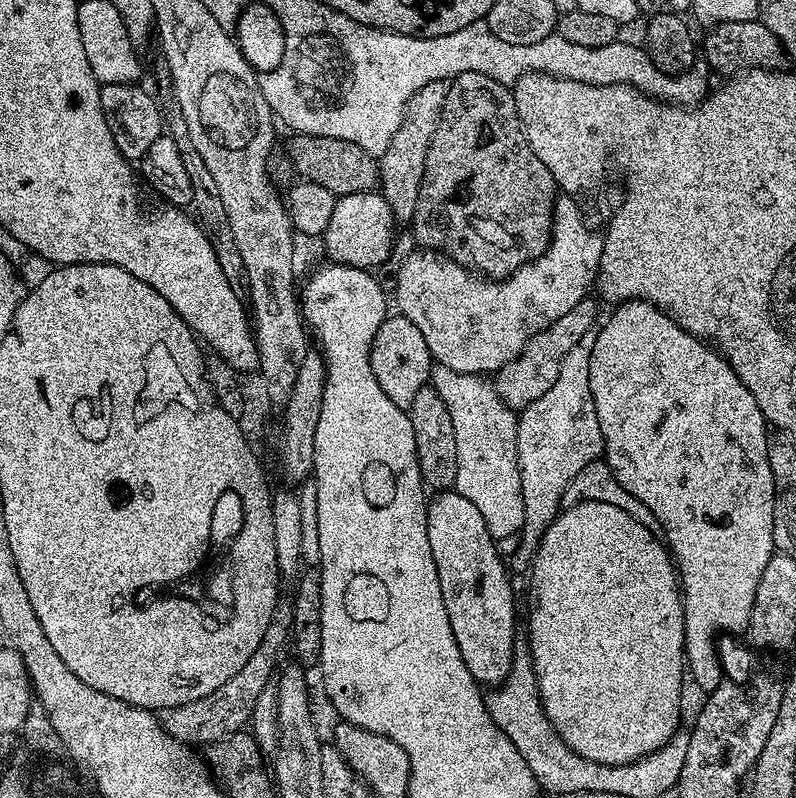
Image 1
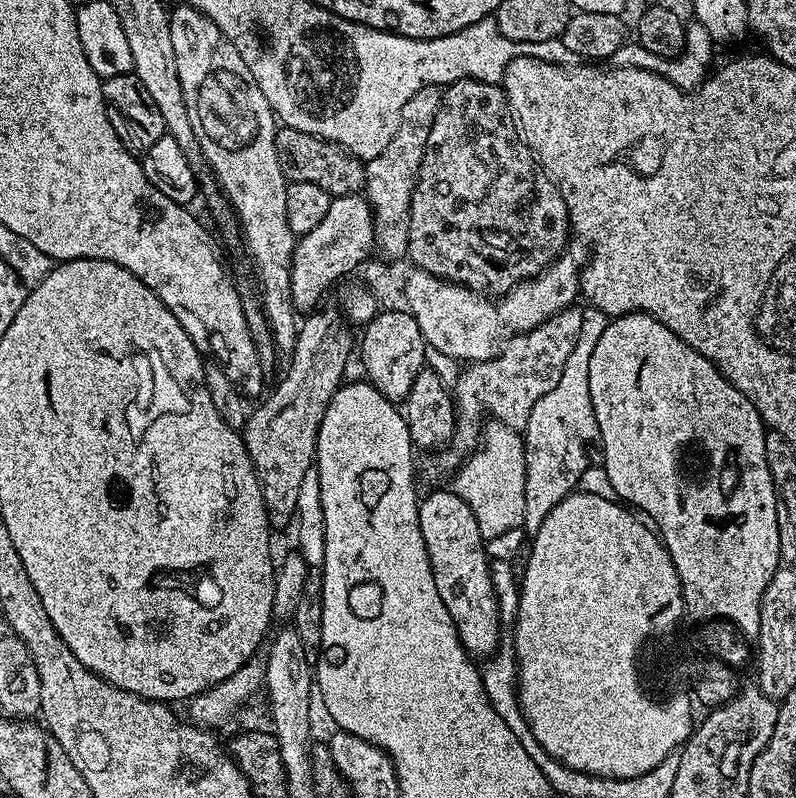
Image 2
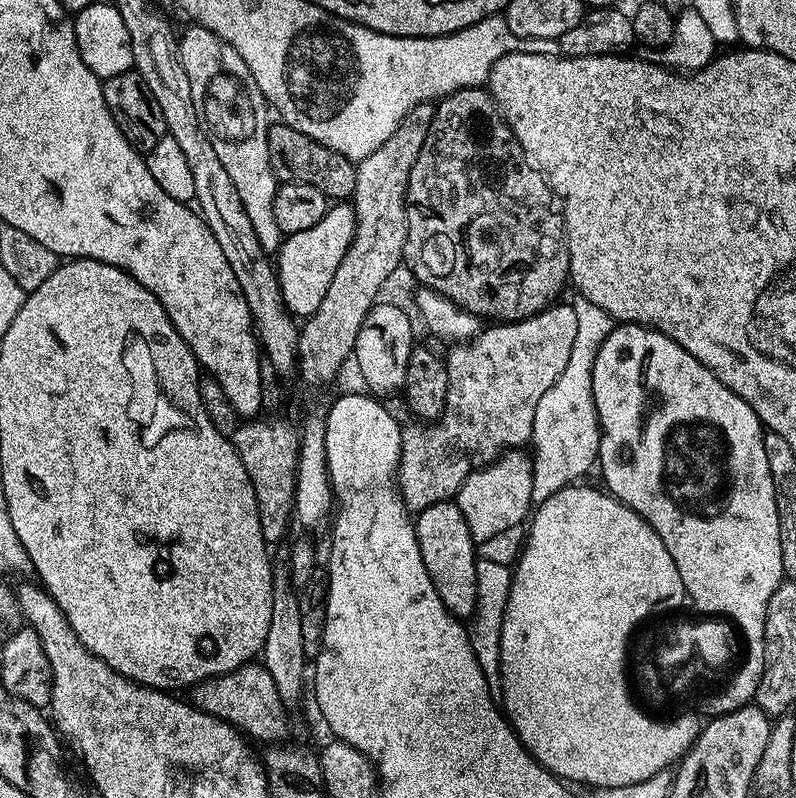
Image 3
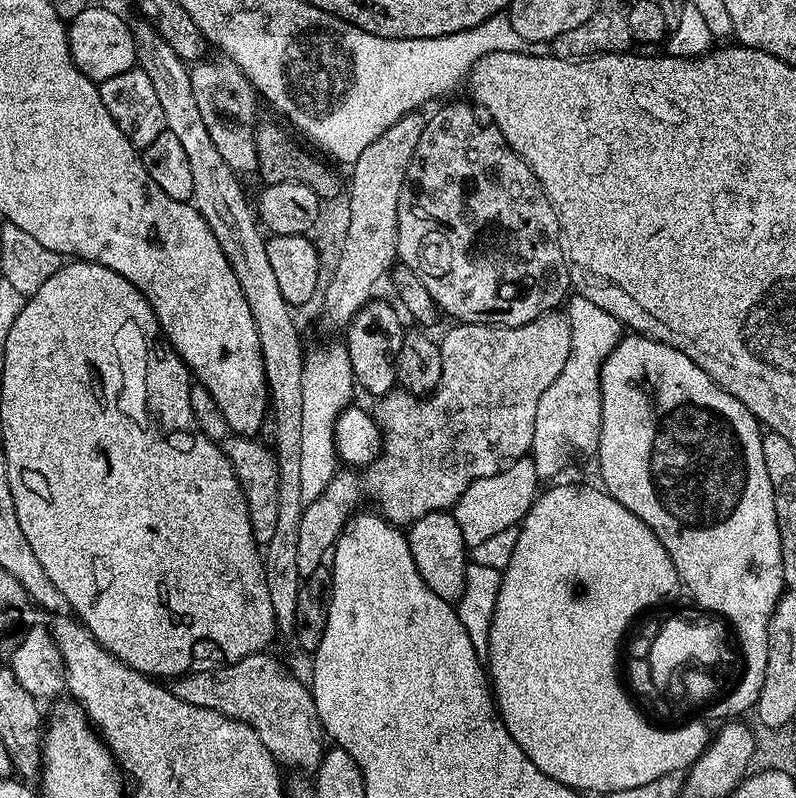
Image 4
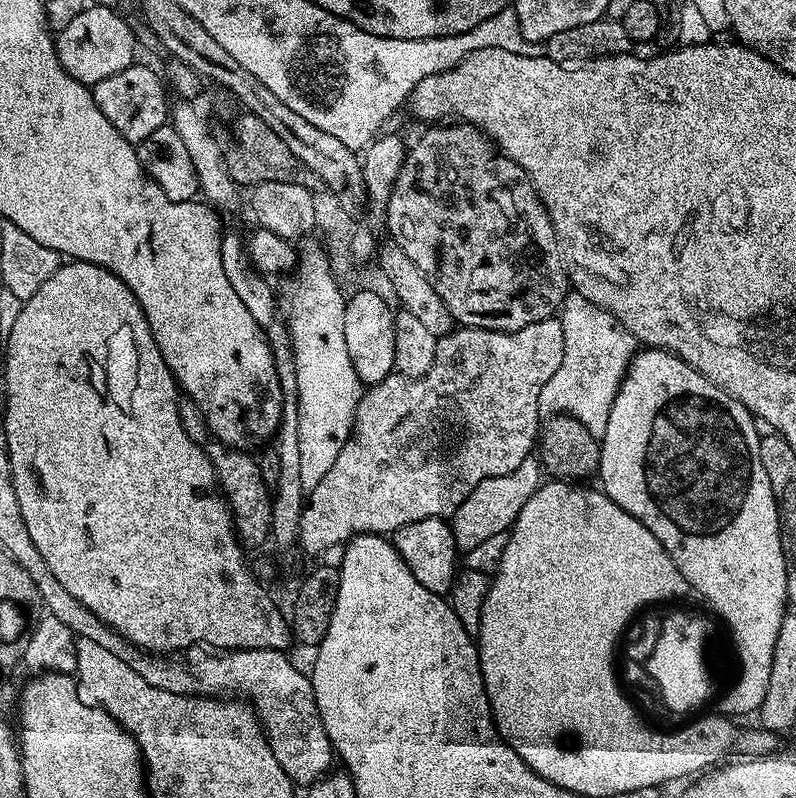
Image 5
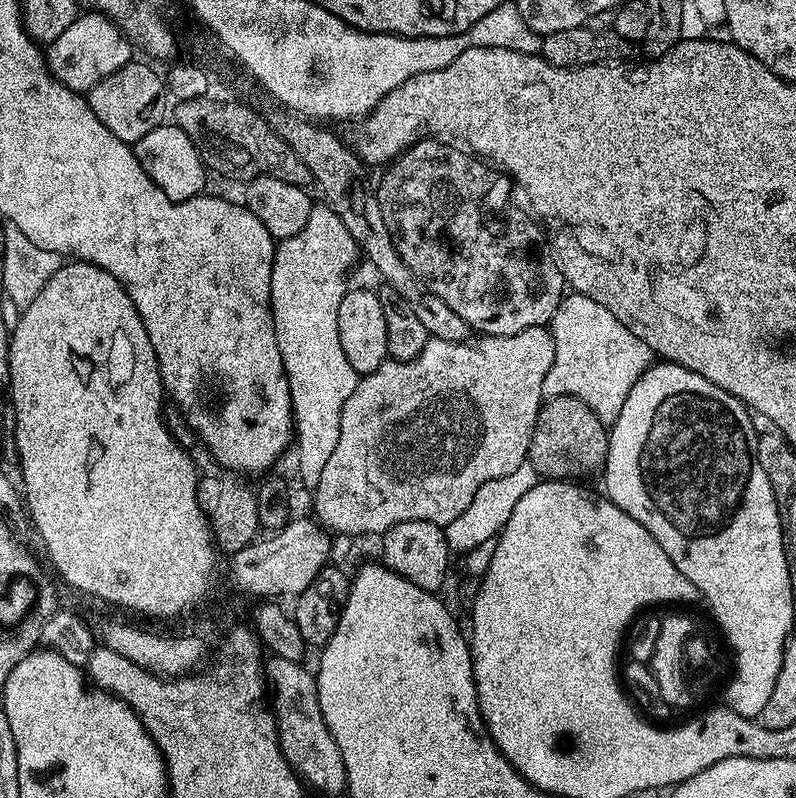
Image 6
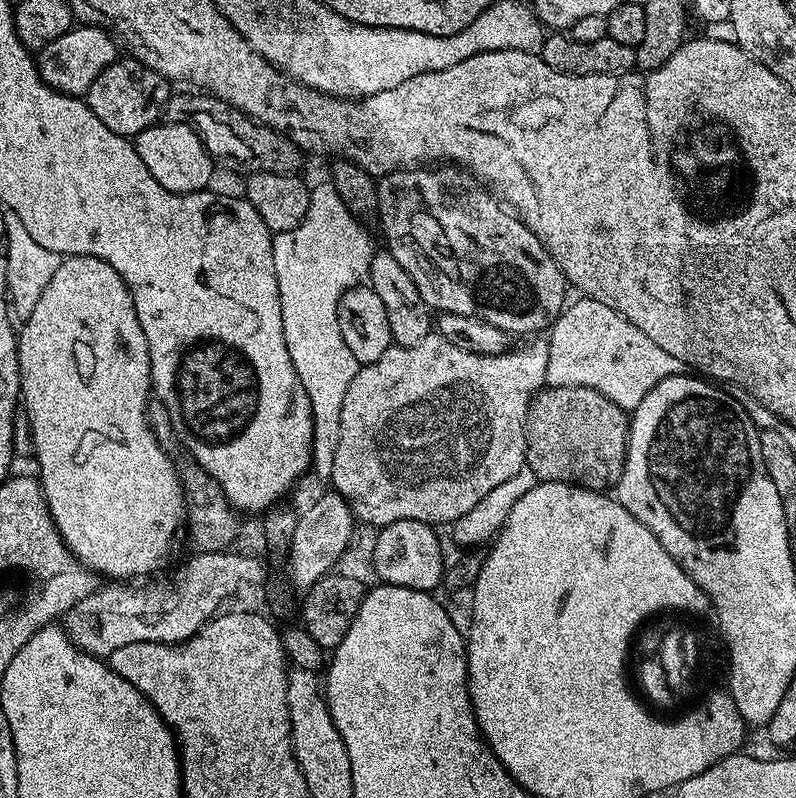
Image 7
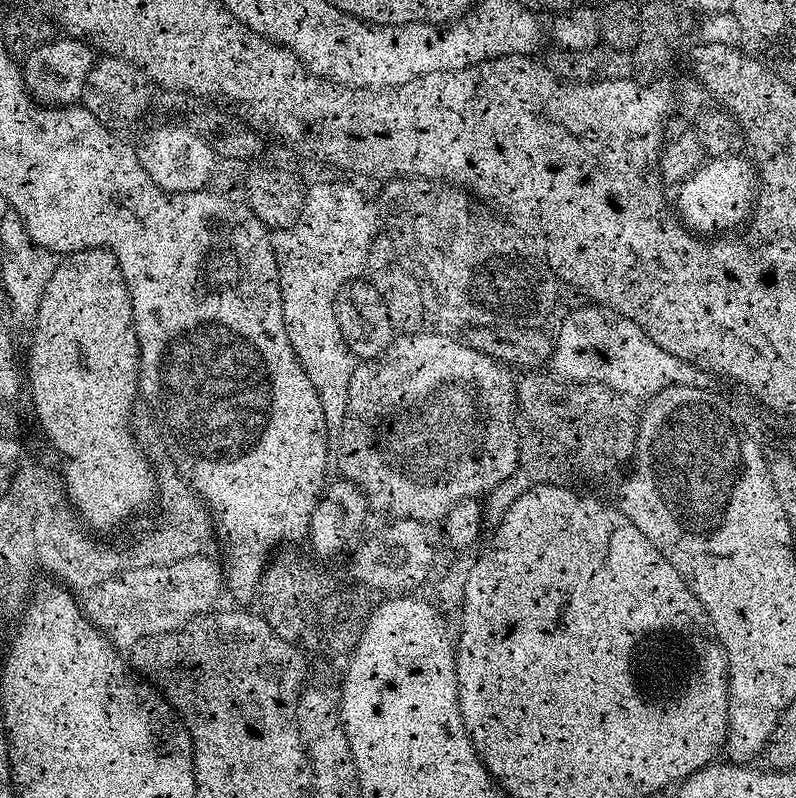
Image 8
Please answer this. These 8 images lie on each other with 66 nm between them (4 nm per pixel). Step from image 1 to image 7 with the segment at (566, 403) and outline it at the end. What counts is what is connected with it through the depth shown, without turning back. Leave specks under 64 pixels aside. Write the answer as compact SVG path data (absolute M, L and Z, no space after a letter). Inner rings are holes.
M576 298L556 317L546 336L548 361L546 384L550 388L582 386L596 390L619 408L631 410L658 382L671 376L683 376L686 369L674 354L666 354L662 346L650 342L634 322L620 321L610 306Z

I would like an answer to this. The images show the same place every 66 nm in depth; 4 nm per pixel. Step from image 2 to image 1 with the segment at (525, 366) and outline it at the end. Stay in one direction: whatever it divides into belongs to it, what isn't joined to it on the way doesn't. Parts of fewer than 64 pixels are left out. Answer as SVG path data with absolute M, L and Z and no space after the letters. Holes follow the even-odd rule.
M585 298L582 302L578 302L578 306L574 306L574 310L562 314L558 322L550 322L546 330L534 334L534 338L530 338L530 342L520 351L518 358L506 362L506 366L502 366L500 371L495 373L496 393L504 399L506 406L513 410L522 410L538 402L538 398L542 398L542 394L546 394L546 390L554 386L558 378L558 370L562 370L562 362L566 354L570 354L570 350L578 346L582 334L593 331L597 323L595 320L596 304L592 298Z

